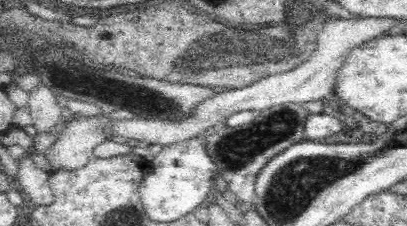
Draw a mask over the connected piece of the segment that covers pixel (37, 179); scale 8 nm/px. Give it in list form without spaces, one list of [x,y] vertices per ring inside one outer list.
[[[27,154],[19,159],[17,179],[34,206],[46,206],[54,200],[49,185],[49,174],[36,167],[32,158]]]

